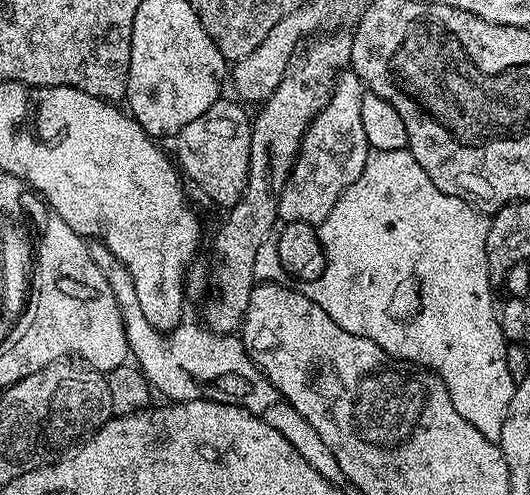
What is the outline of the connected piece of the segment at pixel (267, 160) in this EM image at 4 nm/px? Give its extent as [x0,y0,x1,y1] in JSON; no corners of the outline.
[204,35,352,335]

